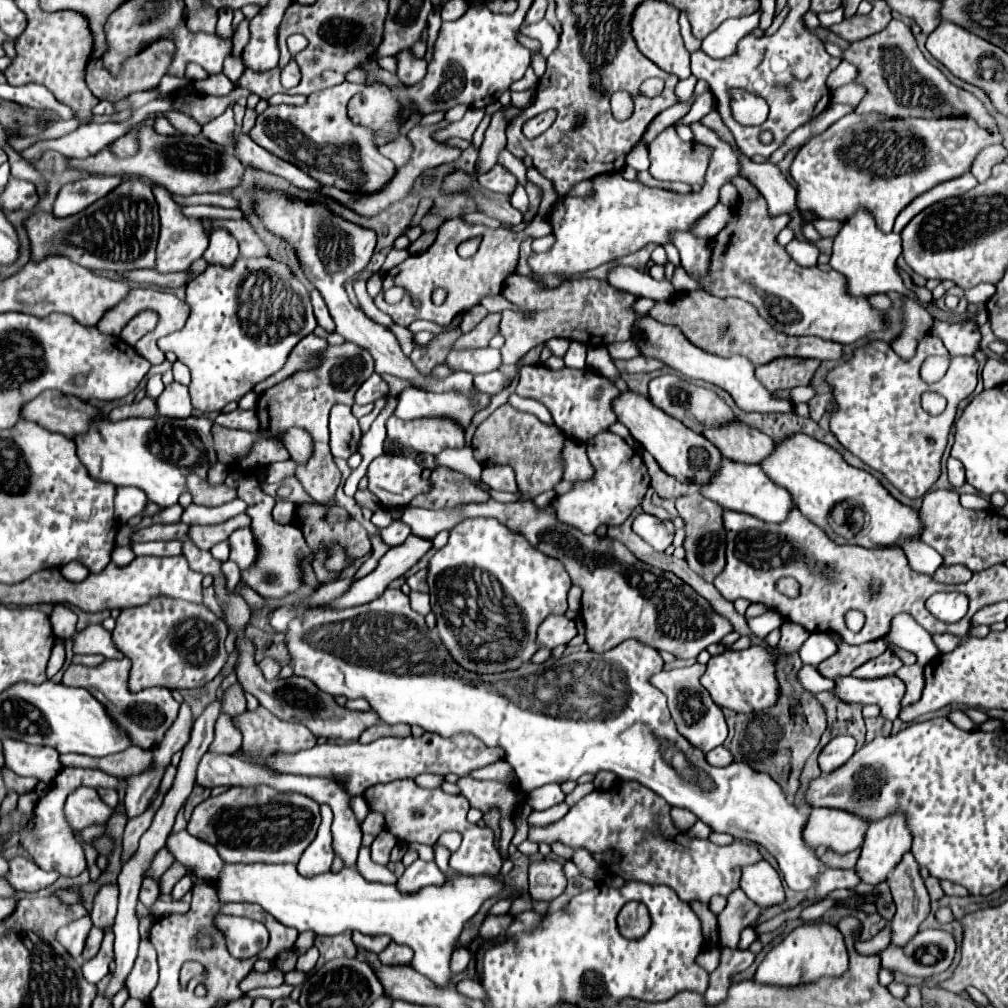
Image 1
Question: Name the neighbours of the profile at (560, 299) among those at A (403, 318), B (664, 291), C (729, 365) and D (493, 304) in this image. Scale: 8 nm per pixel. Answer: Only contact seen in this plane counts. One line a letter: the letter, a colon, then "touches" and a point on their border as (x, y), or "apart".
A: touches (504, 282)
B: touches (621, 289)
C: touches (631, 327)
D: touches (511, 302)

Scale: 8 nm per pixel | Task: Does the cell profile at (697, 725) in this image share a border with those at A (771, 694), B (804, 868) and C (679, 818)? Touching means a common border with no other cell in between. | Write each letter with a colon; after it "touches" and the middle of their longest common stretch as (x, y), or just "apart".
A: touches (707, 689)
B: touches (671, 715)
C: apart

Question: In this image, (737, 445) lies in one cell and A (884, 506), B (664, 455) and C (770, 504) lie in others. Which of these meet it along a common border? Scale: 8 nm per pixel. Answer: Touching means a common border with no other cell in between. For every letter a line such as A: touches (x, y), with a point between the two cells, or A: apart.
A: touches (769, 453)
B: touches (712, 444)
C: touches (739, 461)

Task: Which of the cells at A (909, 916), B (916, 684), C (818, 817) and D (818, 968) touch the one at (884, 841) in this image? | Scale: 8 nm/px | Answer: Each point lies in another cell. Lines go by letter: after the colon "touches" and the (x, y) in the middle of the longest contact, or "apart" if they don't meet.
A: touches (897, 865)
B: apart
C: touches (864, 836)
D: apart

